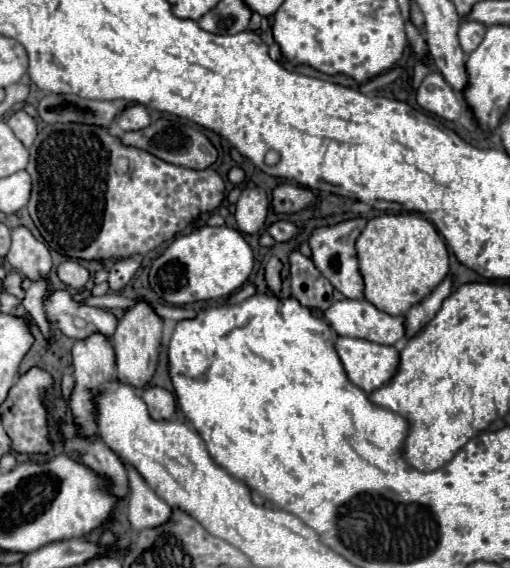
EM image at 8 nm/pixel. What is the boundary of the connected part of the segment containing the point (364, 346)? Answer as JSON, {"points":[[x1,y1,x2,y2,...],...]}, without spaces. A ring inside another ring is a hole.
{"points":[[336,337,336,351,348,379,364,393,382,387,398,369,396,347,356,337]]}

